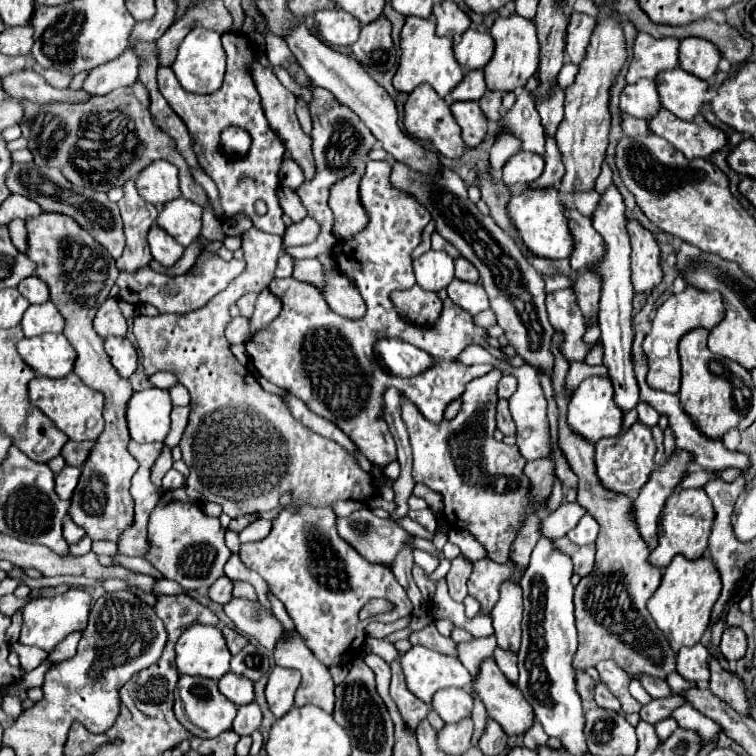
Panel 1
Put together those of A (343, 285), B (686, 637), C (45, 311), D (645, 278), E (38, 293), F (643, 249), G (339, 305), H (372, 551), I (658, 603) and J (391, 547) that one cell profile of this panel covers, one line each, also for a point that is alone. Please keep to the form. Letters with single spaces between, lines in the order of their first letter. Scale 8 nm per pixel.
A G
B I
C
D F
E
H J

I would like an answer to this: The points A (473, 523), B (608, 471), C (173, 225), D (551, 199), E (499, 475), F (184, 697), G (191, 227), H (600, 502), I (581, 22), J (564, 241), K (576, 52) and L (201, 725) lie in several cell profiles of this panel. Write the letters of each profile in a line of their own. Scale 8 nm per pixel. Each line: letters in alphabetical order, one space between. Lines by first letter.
A E
B
C G
D J
F L
H
I K

